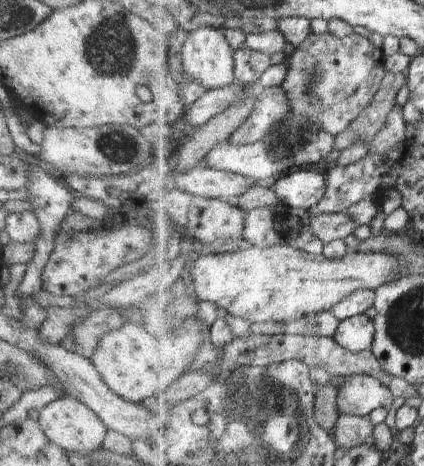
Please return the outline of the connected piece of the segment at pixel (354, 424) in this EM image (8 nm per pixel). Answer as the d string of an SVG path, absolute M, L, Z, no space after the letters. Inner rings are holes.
M340 413L338 425L333 431L339 447L345 447L347 450L355 447L363 447L363 443L369 443L377 447L375 443L375 426L371 423L370 415L362 417L353 415L353 413Z

